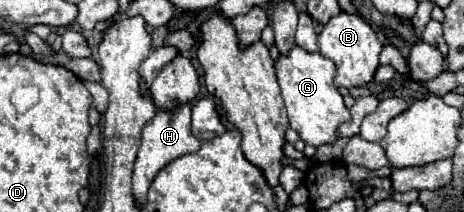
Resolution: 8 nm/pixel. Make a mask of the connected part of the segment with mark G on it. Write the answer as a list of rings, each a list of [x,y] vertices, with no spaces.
[[[294,46],[290,54],[280,56],[276,60],[276,76],[288,110],[290,128],[294,128],[306,144],[312,146],[334,144],[338,140],[338,126],[350,120],[350,110],[344,106],[344,98],[334,86],[334,76],[336,76],[334,62],[318,52],[310,54]]]

